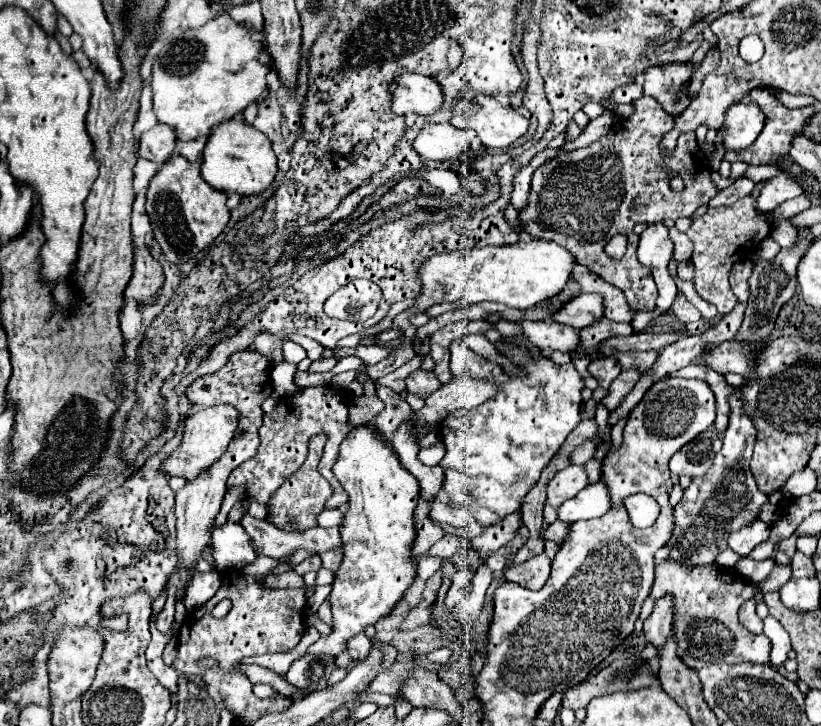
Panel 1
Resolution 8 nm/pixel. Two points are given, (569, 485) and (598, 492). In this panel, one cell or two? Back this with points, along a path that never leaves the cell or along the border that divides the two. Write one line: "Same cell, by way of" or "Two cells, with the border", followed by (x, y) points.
Two cells, with the border (557, 518), (557, 511), (560, 509), (560, 506), (566, 500), (577, 496), (589, 485)

